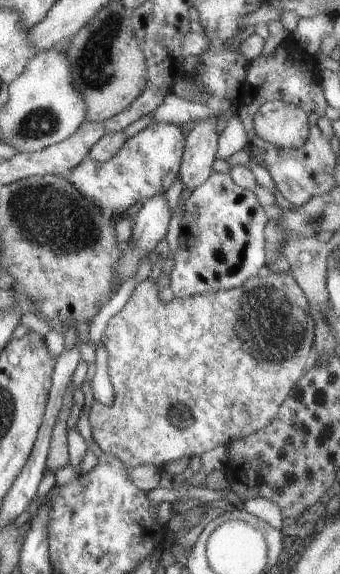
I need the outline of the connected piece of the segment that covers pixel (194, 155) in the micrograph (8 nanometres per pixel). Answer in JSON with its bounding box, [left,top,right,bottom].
[178,114,218,190]

